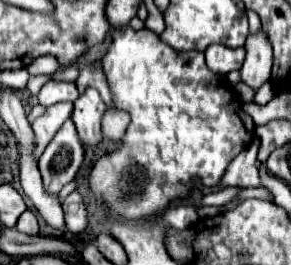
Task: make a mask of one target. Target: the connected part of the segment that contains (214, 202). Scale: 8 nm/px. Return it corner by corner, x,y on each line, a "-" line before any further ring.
228,187
219,192
212,192
208,195
203,196
199,204
193,204
198,209
205,206
222,206
232,201
238,192
238,187

